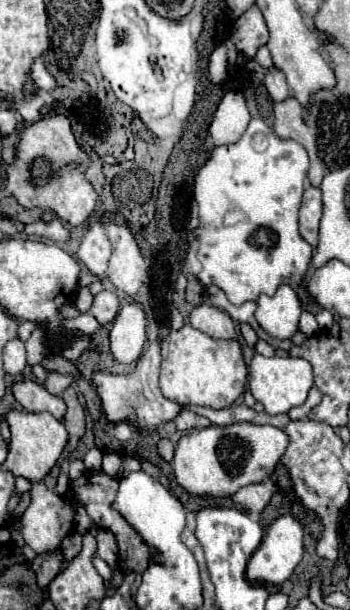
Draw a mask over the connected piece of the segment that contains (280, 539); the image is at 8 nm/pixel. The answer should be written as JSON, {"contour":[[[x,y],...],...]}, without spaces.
{"contour":[[[291,514],[279,516],[271,524],[271,528],[269,528],[267,536],[263,538],[261,546],[257,548],[257,552],[251,556],[249,566],[247,566],[247,578],[253,582],[259,582],[259,584],[283,584],[303,558],[303,552],[305,552],[303,538],[305,538],[305,526],[297,518],[293,518]]]}

